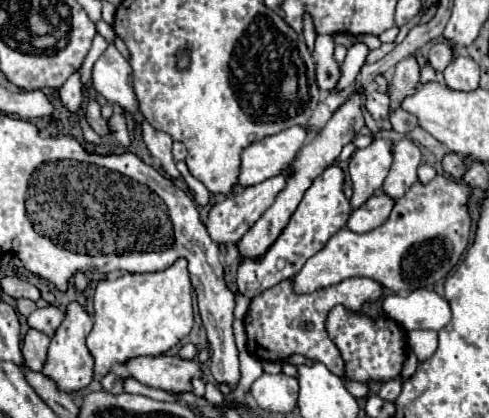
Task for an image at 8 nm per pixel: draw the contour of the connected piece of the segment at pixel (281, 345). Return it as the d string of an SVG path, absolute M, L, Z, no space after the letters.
M351 277L309 295L295 293L293 281L285 279L275 287L255 295L249 301L249 311L245 315L247 349L259 361L285 361L291 355L299 353L313 361L323 363L331 373L345 377L345 361L325 329L329 311L335 305L343 305L347 311L359 315L365 303L373 303L381 297L383 297L383 285L371 277Z

